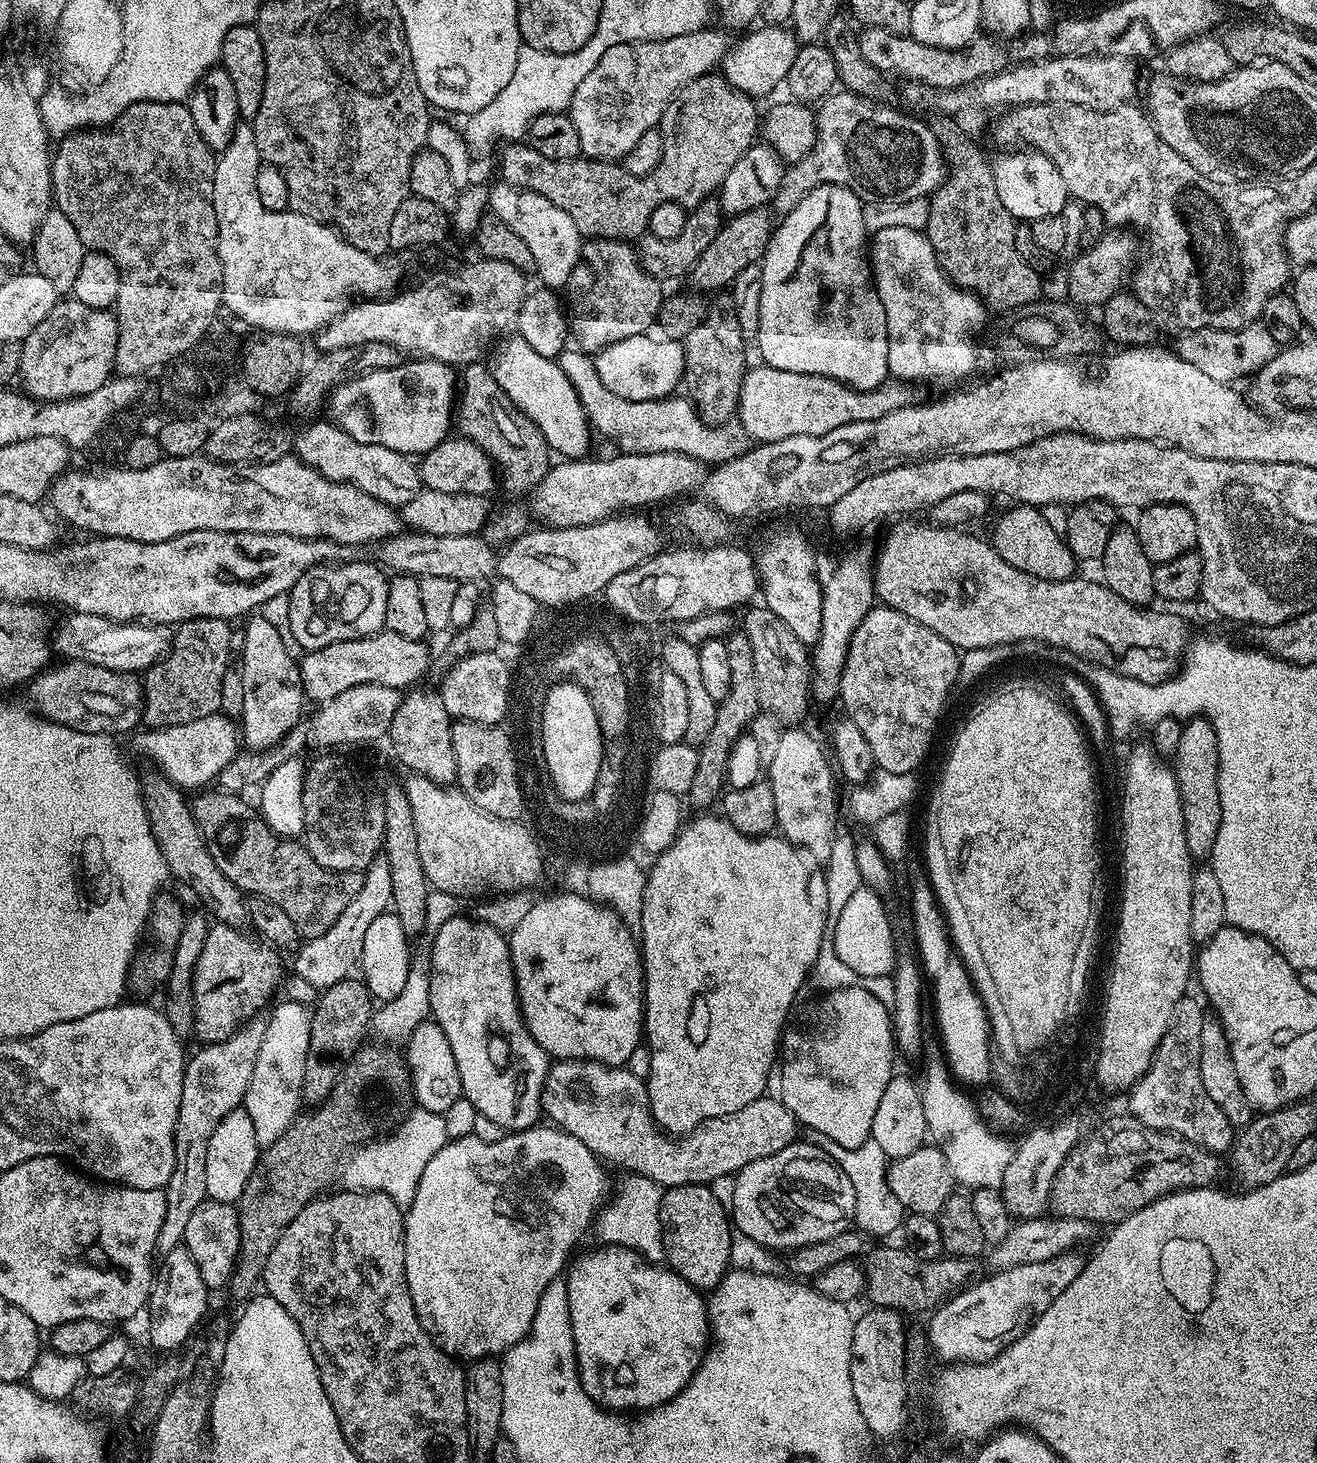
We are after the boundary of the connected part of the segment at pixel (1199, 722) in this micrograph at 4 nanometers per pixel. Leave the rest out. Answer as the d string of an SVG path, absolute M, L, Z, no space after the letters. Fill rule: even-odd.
M1193 718L1184 724L1182 738L1178 738L1174 753L1175 760L1178 794L1182 798L1182 822L1186 826L1186 846L1193 861L1204 862L1212 855L1218 826L1222 822L1222 802L1218 798L1218 738L1208 720Z

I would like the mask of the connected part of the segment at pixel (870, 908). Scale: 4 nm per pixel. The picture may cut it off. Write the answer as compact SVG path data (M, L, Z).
M862 886L850 896L846 905L836 914L832 931L835 952L858 978L889 977L895 968L898 945L894 938L892 922L883 902L884 898L867 886Z

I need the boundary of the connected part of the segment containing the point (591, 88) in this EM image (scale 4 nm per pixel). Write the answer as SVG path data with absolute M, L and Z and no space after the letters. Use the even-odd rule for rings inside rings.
M712 27L678 34L678 38L619 44L606 50L572 95L570 115L574 130L578 130L580 156L593 162L623 161L638 138L659 125L666 106L681 90L719 69L734 40L721 27Z

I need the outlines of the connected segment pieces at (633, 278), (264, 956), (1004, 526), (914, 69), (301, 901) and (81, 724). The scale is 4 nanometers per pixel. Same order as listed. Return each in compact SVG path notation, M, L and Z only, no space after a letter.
M588 238L580 245L580 261L566 285L567 324L579 351L595 354L622 342L622 338L645 335L657 323L666 299L661 281L644 272L635 247L622 240Z
M219 922L213 923L209 927L208 933L206 934L206 946L202 946L202 954L198 958L196 963L196 969L192 975L192 997L194 998L194 1026L196 1031L194 1033L195 1039L200 1039L200 1042L204 1044L217 1044L222 1042L226 1038L230 1038L238 1029L243 1028L245 1024L250 1020L255 1020L261 1015L260 1012L264 1008L264 1003L271 998L276 992L276 987L281 987L282 977L285 975L284 968L280 965L280 959L282 959L281 953L277 949L267 945L263 940L257 938L255 935L249 934L247 936L247 931L241 930L239 928L232 928L228 924L222 924Z
M1012 506L1009 512L1004 512L996 520L992 528L990 543L994 551L1010 566L1022 570L1026 574L1034 574L1034 578L1043 580L1070 580L1077 575L1078 561L1068 548L1068 541L1043 516L1036 506Z
M864 28L861 33L858 39L862 58L866 58L870 66L883 72L885 77L901 76L901 81L922 84L930 90L964 90L979 80L998 75L1010 64L1007 50L999 44L1001 41L988 34L970 41L965 48L939 48L926 46L910 34L890 34L890 30Z
M212 790L193 795L196 797L191 797L190 805L218 870L222 870L222 874L226 874L226 878L230 878L230 882L234 882L234 886L238 886L248 896L261 896L275 902L294 921L294 926L298 926L301 937L311 938L326 934L326 930L330 930L330 926L338 922L338 914L342 914L342 910L346 910L351 899L358 894L359 888L363 886L363 875L358 872L331 872L318 866L318 862L314 862L303 843L283 839L273 833L257 809L253 805L251 808L243 800L243 795L223 790L208 791Z
M68 660L35 676L28 681L26 691L32 699L31 707L45 720L53 720L55 724L61 724L67 728L73 728L79 732L90 734L117 734L116 732L131 733L133 729L144 719L144 686L141 677L135 672L119 672L110 670L106 666L94 666L85 660Z

